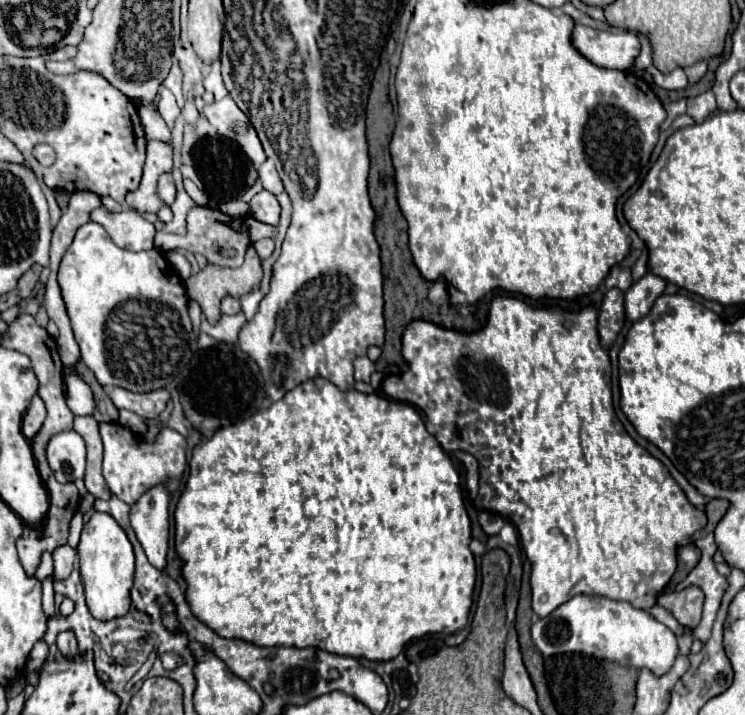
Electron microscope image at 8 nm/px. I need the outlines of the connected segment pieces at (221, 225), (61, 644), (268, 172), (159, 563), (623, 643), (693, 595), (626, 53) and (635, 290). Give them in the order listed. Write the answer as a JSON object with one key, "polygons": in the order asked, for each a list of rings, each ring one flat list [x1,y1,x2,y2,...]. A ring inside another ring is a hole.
{"polygons":[[[195,206,195,208,191,208,191,212,187,212,187,232,185,232,185,236,175,236,175,234,159,236,159,250,181,248,181,250,205,256,209,264,219,264,219,266,225,266,225,268,239,268,243,264,247,248,253,246,255,240,261,240,261,238,273,238,275,240,275,236,277,236,277,226,273,226,273,224,263,224,263,222,259,222,255,218,249,218,245,222,245,226,233,228,231,224,227,224,227,220,223,220,221,212,205,208,205,206],[223,246,235,248,237,256,229,258,229,260,221,258,217,250,223,248]],[[65,630,65,632,59,632,57,636,57,648,63,656,77,656,79,650,77,650,77,640,75,640,75,634,71,630]],[[265,160,265,162,259,166,257,172,259,172,259,180,263,182,263,188,265,188,265,190,273,192,275,196,277,196,279,192,283,192,283,182,281,182,277,170,275,170,273,160]],[[165,484,149,488,131,508,131,526,149,562,163,570,169,544,169,492]],[[579,594,561,604,547,618,539,618,531,626,531,638,543,656,581,652,601,660,611,660,621,666,649,668,653,674,665,674,677,652,675,634,657,622,649,612,631,606,629,602,617,602,605,596]],[[695,586,683,590,683,592,669,592,661,594,657,600,659,606,663,606,667,612,675,616,675,620,691,630,701,620,701,610,703,610,703,592]],[[575,26,573,46,593,64,617,70,631,70,641,52,641,44,633,32,607,32,589,26]],[[647,272,639,282,635,282,625,294,625,314,629,322,641,320,653,306,653,302,663,294,665,280]]]}

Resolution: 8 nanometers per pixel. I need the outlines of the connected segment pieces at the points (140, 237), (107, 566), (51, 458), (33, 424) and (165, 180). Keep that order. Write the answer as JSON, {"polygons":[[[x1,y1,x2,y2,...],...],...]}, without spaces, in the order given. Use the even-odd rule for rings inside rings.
{"polygons":[[[101,206,91,212,91,220,101,224,119,248,133,252,153,248,155,226,145,218,141,218,135,210,123,210,119,214,111,214]],[[95,512,83,526,77,554,79,554,79,572,85,586,85,598,91,614,97,620,111,620,123,616,129,610,131,602,129,590,133,586,135,556,133,546,123,528,117,524,117,520,107,512]],[[69,430,55,434,47,444,47,462,57,478,57,482,67,484,85,474,85,442,83,438]],[[33,396,29,408,27,408,27,414,23,418,23,434,25,438,33,438,35,432,39,432,39,428,43,426,43,420,47,416,47,408,43,404,43,400,39,396]],[[163,174,159,176,159,184,157,184,157,190,159,190,159,196,165,204,171,204,175,200,175,182,171,178,171,174]]]}

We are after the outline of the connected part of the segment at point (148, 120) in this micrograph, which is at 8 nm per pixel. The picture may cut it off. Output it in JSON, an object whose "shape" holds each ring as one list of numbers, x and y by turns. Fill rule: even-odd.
{"shape":[[140,106,137,110,147,140,171,142,171,130,167,128,165,120,161,118,161,114,153,106]]}

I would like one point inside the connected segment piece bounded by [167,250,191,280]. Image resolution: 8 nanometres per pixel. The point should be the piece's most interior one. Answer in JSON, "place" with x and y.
{"place":[180,263]}

